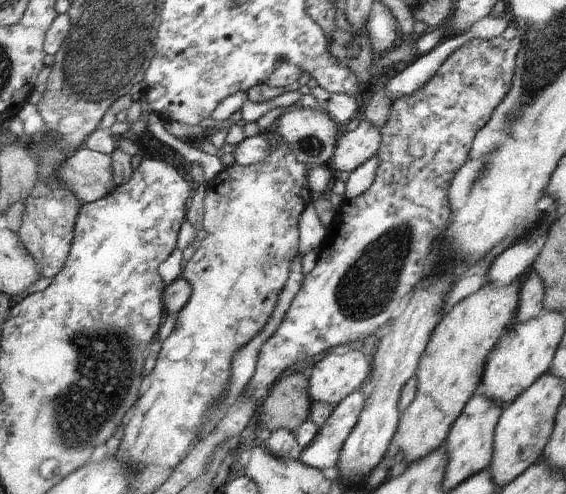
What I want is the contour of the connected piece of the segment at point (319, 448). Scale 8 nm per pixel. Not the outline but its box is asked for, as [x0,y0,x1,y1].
[299,391,367,470]

